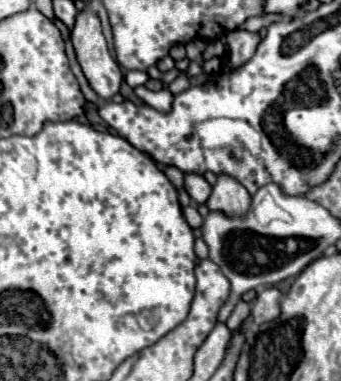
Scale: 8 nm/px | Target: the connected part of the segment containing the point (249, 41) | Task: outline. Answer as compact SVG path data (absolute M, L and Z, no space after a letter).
M231 31L227 33L227 45L229 45L229 65L241 65L241 61L249 61L253 57L257 45L259 45L259 33L251 31Z

